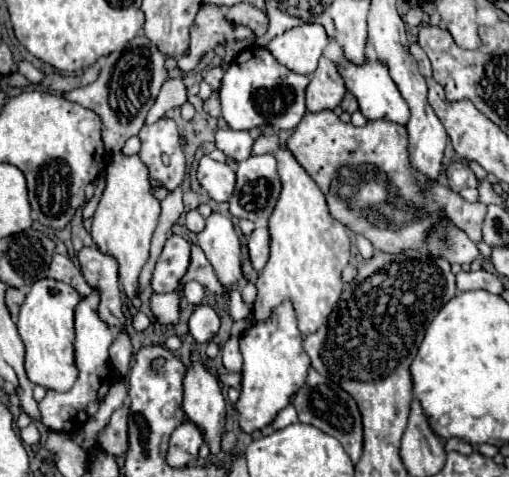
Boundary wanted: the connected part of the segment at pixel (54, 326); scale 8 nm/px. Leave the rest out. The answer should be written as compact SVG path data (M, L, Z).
M39 279L31 285L17 319L19 335L25 343L25 371L29 381L53 391L69 391L77 381L77 367L73 359L73 311L81 301L79 293L61 281Z

